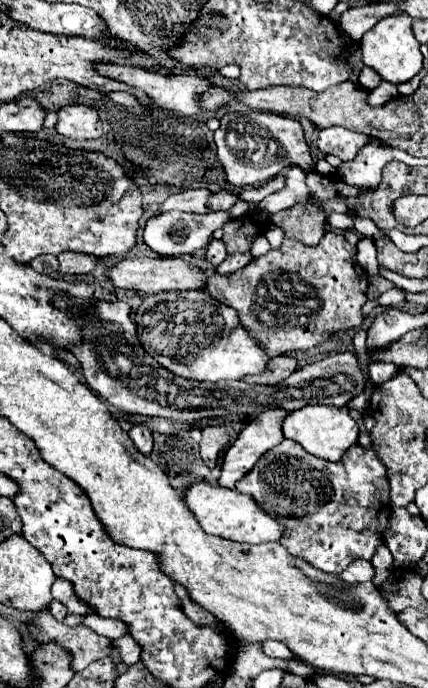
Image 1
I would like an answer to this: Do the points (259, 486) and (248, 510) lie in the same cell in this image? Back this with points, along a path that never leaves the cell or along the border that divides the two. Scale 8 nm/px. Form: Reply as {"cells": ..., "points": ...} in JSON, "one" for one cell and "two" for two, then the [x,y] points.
{"cells":"two","points":[[235,489],[251,494],[258,503],[258,506],[266,511],[266,514],[269,514],[274,520],[280,521],[280,524],[285,526]]}

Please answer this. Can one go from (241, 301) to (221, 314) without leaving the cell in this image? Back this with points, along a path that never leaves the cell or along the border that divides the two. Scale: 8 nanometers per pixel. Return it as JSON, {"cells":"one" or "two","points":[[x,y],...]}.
{"cells":"two","points":[[207,290],[210,296],[236,310],[244,330],[260,344],[261,349],[265,350],[265,355],[268,355],[271,359]]}

